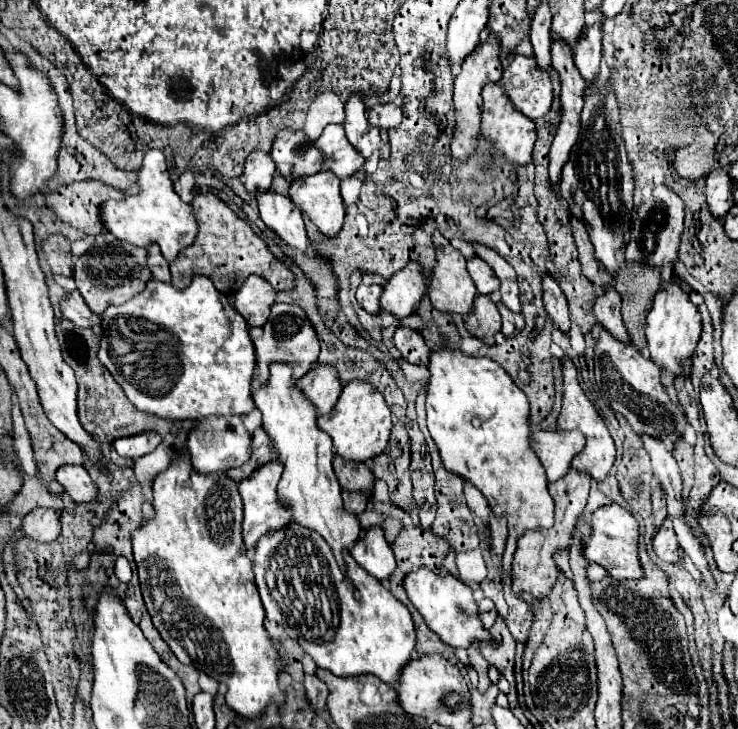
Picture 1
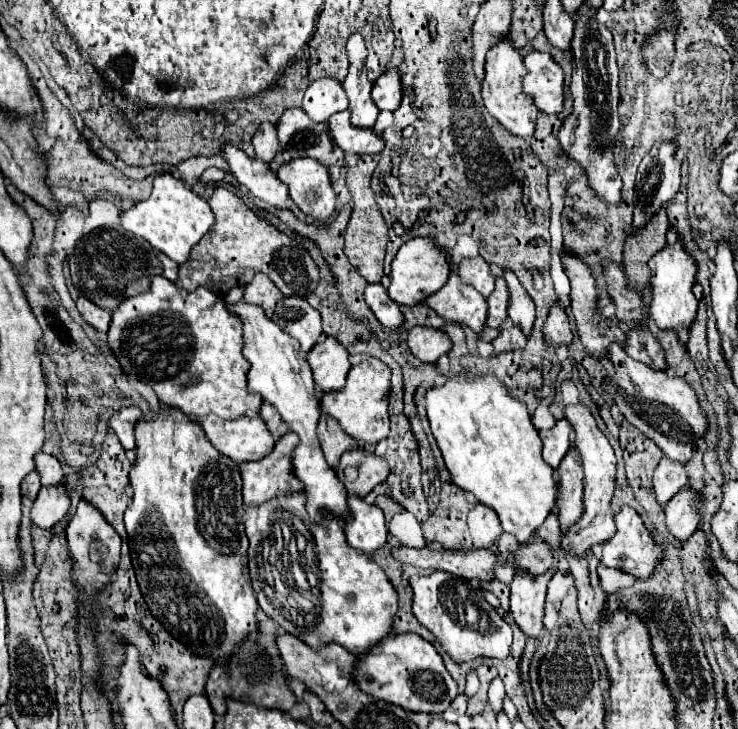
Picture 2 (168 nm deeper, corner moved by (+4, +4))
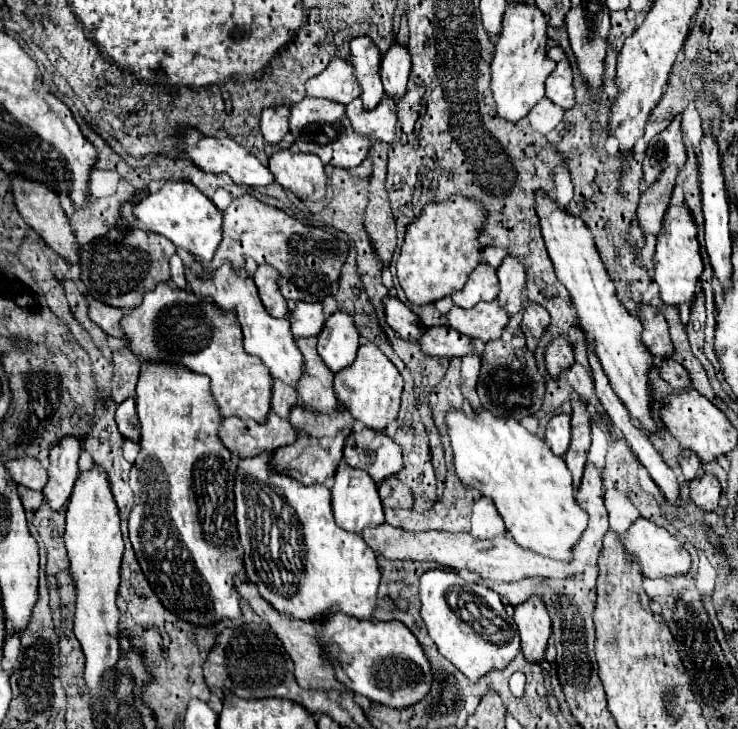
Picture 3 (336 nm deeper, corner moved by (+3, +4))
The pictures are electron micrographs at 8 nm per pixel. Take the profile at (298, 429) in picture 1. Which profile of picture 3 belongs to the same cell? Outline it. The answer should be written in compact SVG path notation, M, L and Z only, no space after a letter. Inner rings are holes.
M224 262L208 280L202 280L202 276L196 276L190 272L190 266L186 266L186 278L190 282L192 292L196 292L202 298L212 298L216 306L222 310L236 310L238 322L244 332L244 350L248 354L256 354L270 370L272 378L280 378L286 384L296 386L302 376L302 352L294 344L294 336L290 332L290 322L286 318L272 318L266 308L262 306L262 300L258 296L258 288L254 280L248 276L248 272L234 270L228 262Z

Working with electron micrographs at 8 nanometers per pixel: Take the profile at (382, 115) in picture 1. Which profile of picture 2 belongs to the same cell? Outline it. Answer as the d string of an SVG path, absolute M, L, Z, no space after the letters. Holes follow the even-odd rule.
M391 70L387 74L381 74L371 90L371 98L379 110L397 110L401 102L401 80L399 72Z

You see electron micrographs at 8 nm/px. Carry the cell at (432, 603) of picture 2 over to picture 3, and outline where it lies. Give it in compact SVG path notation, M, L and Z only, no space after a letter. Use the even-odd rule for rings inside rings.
M428 570L420 580L422 620L440 654L448 658L470 682L478 682L494 670L504 670L520 652L516 626L508 626L508 616L500 596L480 584L470 584L450 570Z

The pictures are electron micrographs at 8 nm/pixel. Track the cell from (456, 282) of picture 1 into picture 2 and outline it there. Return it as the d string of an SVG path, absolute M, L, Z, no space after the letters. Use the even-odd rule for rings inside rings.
M449 256L449 264L451 264L451 274L447 284L433 296L427 296L425 304L445 320L467 324L475 332L481 332L487 316L485 298L461 280L459 272L453 266L451 256Z

